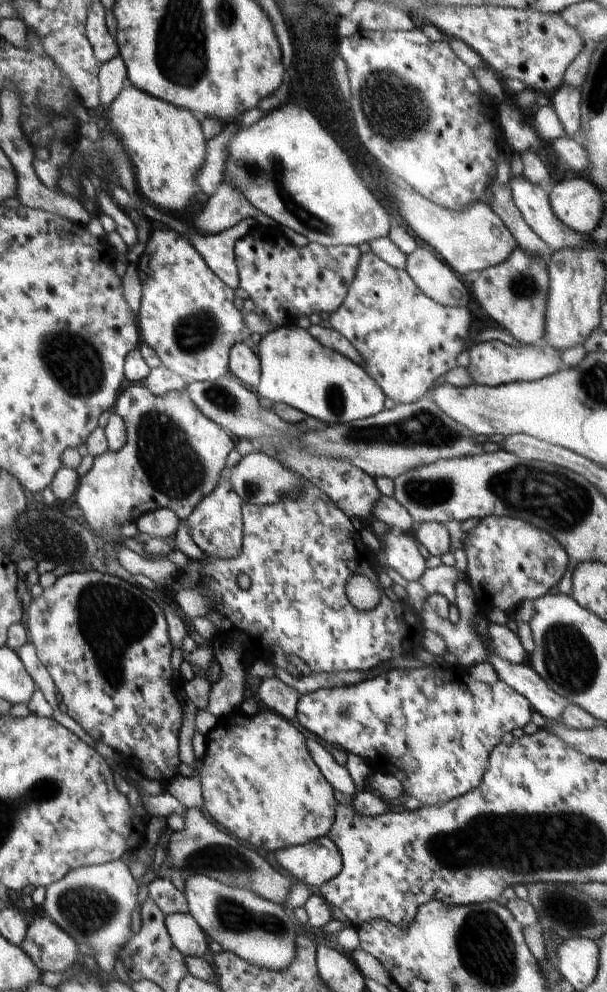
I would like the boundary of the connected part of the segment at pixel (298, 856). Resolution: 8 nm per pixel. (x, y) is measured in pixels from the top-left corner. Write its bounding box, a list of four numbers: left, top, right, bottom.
[274,836,342,890]

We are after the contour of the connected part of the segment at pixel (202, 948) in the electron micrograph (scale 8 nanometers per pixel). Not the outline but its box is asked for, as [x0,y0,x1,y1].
[165,914,210,958]

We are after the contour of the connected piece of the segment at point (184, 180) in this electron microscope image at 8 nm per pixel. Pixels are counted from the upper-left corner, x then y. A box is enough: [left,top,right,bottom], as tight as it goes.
[108,82,207,212]

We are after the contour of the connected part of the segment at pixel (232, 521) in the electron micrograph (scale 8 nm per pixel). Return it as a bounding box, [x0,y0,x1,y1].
[188,474,243,558]

